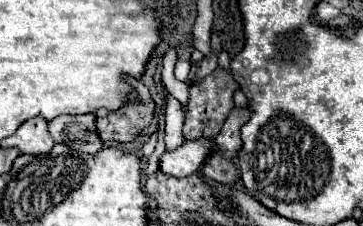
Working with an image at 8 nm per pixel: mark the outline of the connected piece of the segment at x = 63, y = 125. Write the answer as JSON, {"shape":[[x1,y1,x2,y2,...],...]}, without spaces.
{"shape":[[62,115,48,123,50,135,56,143,70,145,82,153,98,153,102,141,96,131,96,115]]}

